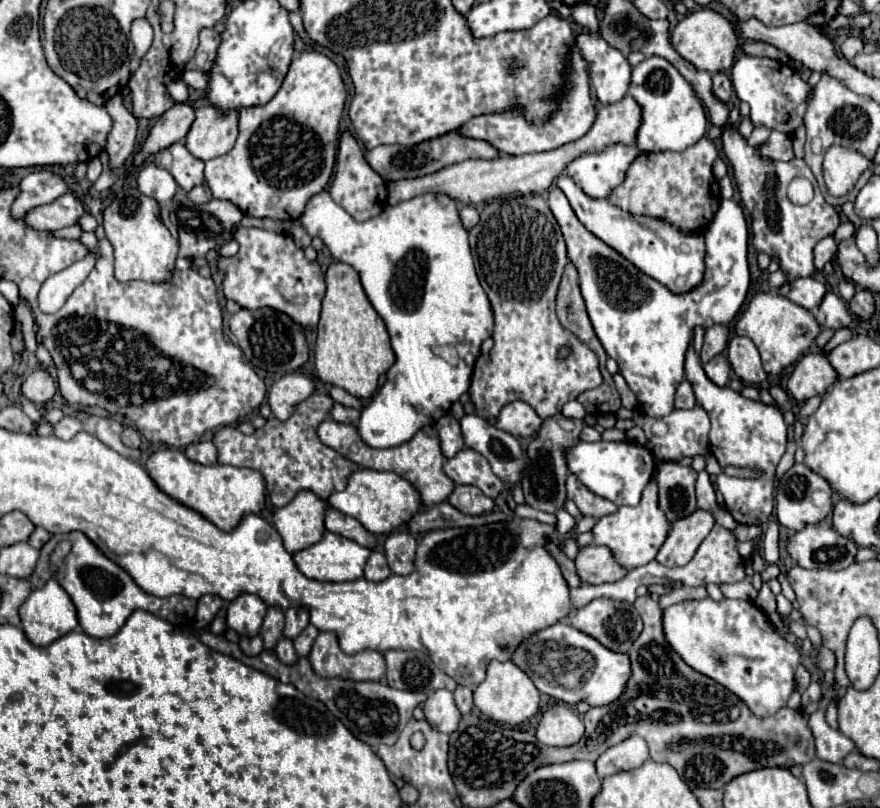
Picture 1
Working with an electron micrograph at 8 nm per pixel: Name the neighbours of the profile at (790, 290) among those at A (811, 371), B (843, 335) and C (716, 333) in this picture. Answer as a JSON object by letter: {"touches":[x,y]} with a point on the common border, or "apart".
{"A":"apart","B":"apart","C":"apart"}

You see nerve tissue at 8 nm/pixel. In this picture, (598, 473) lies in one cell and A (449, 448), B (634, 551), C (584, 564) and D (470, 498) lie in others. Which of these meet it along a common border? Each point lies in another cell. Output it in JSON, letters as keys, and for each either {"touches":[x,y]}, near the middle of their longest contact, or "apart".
{"A":"apart","B":{"touches":[640,498]},"C":"apart","D":"apart"}

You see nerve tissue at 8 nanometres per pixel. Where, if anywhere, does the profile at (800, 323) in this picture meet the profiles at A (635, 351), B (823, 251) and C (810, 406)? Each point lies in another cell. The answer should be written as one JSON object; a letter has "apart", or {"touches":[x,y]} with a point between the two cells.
{"A":{"touches":[739,313]},"B":"apart","C":"apart"}

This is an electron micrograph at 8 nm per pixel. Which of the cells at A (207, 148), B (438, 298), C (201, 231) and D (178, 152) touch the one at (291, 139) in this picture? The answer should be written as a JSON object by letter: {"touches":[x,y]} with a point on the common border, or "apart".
{"A":{"touches":[233,143]},"B":{"touches":[309,200]},"C":{"touches":[231,202]},"D":{"touches":[203,172]}}

